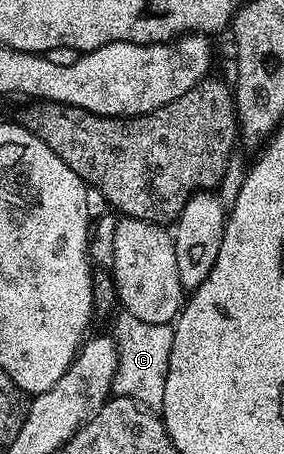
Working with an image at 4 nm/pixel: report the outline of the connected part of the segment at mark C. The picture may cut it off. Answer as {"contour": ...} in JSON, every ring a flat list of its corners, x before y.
{"contour":[[124,312,118,314,115,333,117,372,113,377,112,393,135,400,146,408,159,408,163,404,163,387,167,385,173,326,170,323,149,324]]}

